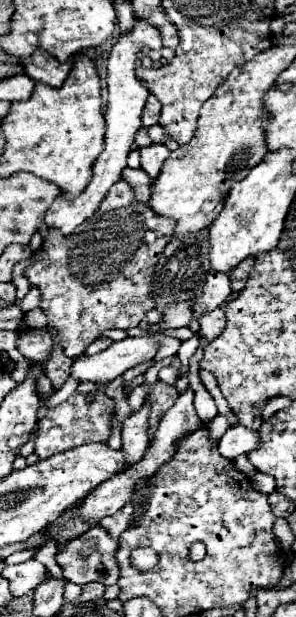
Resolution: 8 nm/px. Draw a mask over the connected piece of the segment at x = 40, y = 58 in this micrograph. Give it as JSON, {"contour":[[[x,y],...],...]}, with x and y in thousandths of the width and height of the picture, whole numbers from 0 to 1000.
{"contour":[[[122,79],[74,102],[81,102],[88,122],[101,128],[115,128],[128,135],[155,135],[169,141],[203,141],[243,112],[243,102],[230,102],[230,99],[203,102],[203,99],[189,99],[189,92],[176,92],[169,86],[155,86],[142,79]]]}

